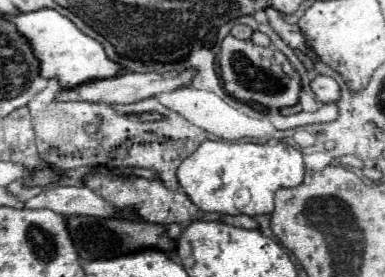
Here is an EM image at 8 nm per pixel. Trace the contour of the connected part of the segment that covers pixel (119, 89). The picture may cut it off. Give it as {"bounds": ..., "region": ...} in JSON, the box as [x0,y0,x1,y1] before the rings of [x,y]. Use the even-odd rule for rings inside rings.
{"bounds":[54,70,194,102],"region":[[[186,70],[182,74],[176,72],[166,72],[166,74],[156,74],[156,72],[148,72],[148,74],[124,74],[118,78],[102,78],[98,82],[86,82],[86,86],[78,86],[78,90],[58,90],[54,100],[56,102],[78,102],[78,100],[88,100],[88,102],[136,102],[136,100],[144,100],[150,98],[158,92],[172,92],[176,88],[186,86],[194,76],[194,70]]]}

